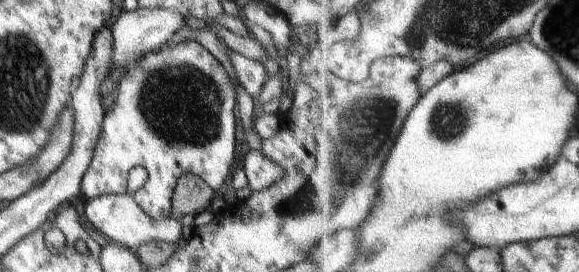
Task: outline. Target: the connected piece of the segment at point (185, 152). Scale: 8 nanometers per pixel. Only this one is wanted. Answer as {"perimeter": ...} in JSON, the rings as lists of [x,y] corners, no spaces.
{"perimeter":[[[185,40],[175,43],[175,45],[166,45],[166,43],[155,51],[150,51],[149,53],[143,54],[138,60],[139,67],[135,67],[135,62],[133,65],[128,65],[125,69],[125,74],[119,83],[119,88],[115,90],[114,93],[114,104],[106,111],[104,115],[104,122],[102,125],[102,132],[99,136],[97,145],[95,146],[91,163],[82,177],[81,191],[86,199],[93,199],[99,196],[109,195],[109,194],[127,194],[127,178],[129,171],[133,167],[141,165],[145,167],[148,173],[148,178],[137,191],[134,192],[133,199],[137,202],[137,205],[155,221],[160,219],[165,219],[169,217],[170,211],[172,210],[172,195],[174,189],[177,185],[177,180],[183,174],[193,174],[199,176],[214,192],[219,191],[223,187],[223,183],[227,181],[229,169],[234,160],[234,149],[235,143],[235,129],[237,129],[237,121],[234,119],[235,115],[235,104],[236,104],[236,89],[229,77],[227,71],[220,61],[214,55],[211,55],[205,47],[194,40]]]}

